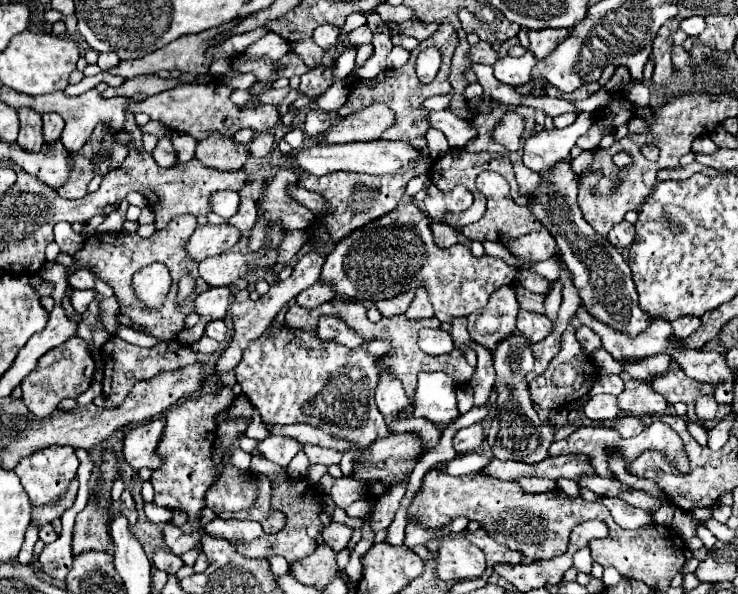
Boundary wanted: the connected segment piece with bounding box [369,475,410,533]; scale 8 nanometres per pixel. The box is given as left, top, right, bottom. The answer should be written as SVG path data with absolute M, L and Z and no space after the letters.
M406 476L400 483L389 487L386 493L376 501L375 507L369 515L370 526L375 533L387 529L392 523L406 492L409 476Z

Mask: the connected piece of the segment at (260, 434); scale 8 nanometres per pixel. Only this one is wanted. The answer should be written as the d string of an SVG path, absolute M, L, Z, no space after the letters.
M253 408L254 415L252 417L252 422L249 424L248 428L245 431L245 435L250 438L257 439L262 441L265 439L270 433L265 428L265 425L262 422L260 414L256 408Z

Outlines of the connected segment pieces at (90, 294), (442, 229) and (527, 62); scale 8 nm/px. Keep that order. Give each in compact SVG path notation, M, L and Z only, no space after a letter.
M74 290L72 292L72 306L74 306L74 310L76 312L80 312L80 314L84 314L86 310L88 310L88 304L94 300L94 290Z
M434 222L432 224L432 234L434 234L436 244L442 246L442 248L448 248L448 246L458 244L458 232L452 226L444 224L444 222L440 222L440 224Z
M526 52L522 58L502 58L494 64L494 76L504 82L504 84L512 84L512 86L520 86L520 84L528 84L528 80L532 80L532 68L536 64L536 58L532 56L532 52Z

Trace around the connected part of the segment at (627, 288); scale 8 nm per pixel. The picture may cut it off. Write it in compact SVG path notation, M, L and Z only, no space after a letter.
M558 162L552 172L542 174L542 186L530 196L530 206L534 216L546 226L546 230L554 236L556 248L568 266L576 288L580 290L582 304L608 324L610 328L620 328L620 332L628 332L628 336L636 336L648 328L648 316L638 306L638 294L632 282L630 268L616 246L608 242L608 238L598 236L592 226L582 218L580 206L576 202L578 196L578 180L570 170L570 162Z

